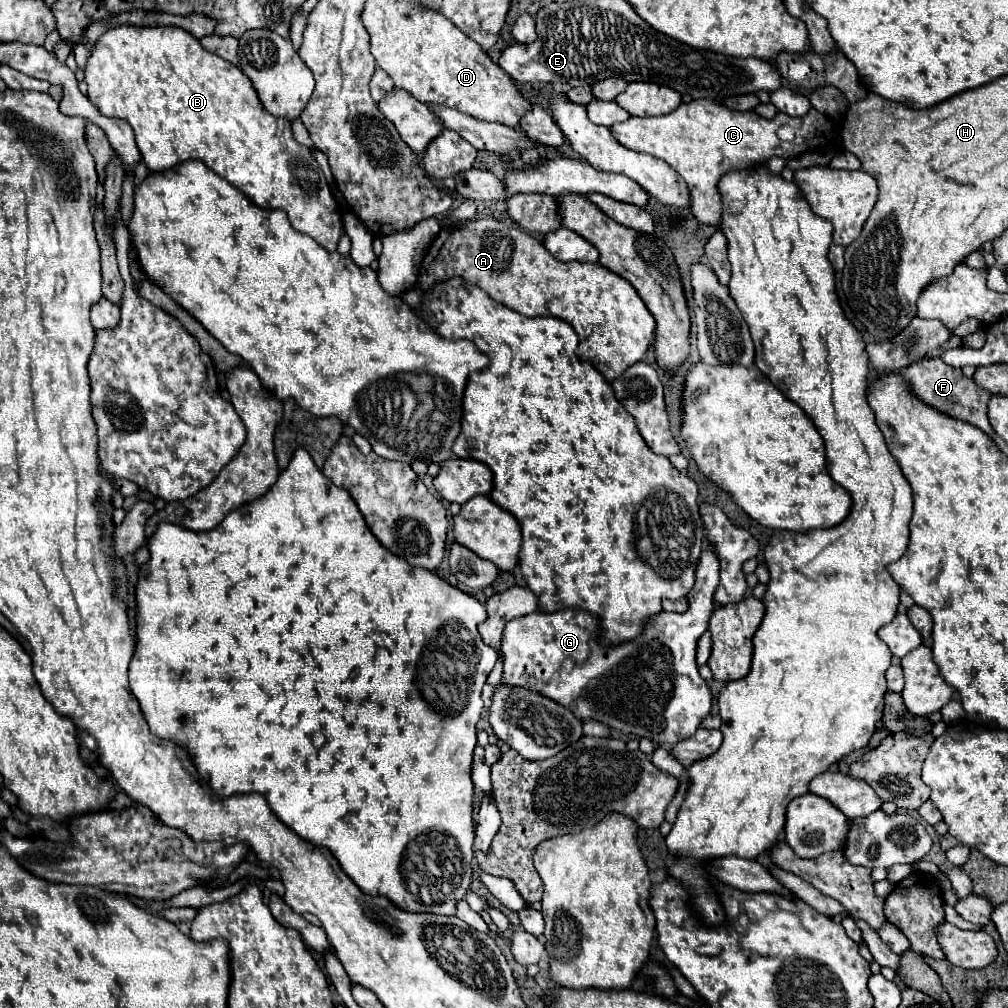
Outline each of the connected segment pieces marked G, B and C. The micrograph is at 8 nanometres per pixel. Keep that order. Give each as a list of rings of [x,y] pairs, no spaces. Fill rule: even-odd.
[[[706,543],[696,569],[696,585],[688,595],[688,613],[658,613],[646,623],[644,635],[620,647],[600,645],[598,621],[584,609],[560,609],[554,613],[536,611],[528,617],[510,621],[504,627],[504,641],[500,649],[504,655],[502,681],[508,685],[520,685],[526,689],[536,689],[538,693],[546,693],[546,697],[570,709],[578,719],[596,719],[612,729],[646,737],[664,747],[672,747],[678,741],[690,739],[712,707],[712,693],[698,673],[696,643],[708,629],[708,621],[714,611],[714,593],[720,585],[718,575],[720,561],[714,553],[714,545]]]
[[[112,27],[92,49],[84,75],[90,103],[102,115],[118,117],[132,125],[142,161],[150,171],[166,171],[182,161],[200,159],[258,207],[266,209],[270,203],[272,209],[284,209],[296,231],[310,235],[328,251],[336,249],[344,233],[342,215],[334,197],[330,197],[322,169],[310,157],[310,149],[292,139],[288,121],[262,111],[252,83],[236,65],[206,51],[190,33],[176,27]]]
[[[708,99],[682,103],[672,113],[660,117],[630,117],[624,123],[616,123],[610,131],[614,139],[626,149],[660,157],[670,167],[674,167],[688,185],[690,203],[696,219],[704,225],[720,225],[722,199],[718,191],[718,181],[728,171],[752,171],[764,167],[770,157],[790,159],[816,147],[842,145],[836,123],[816,109],[810,109],[810,113],[804,117],[788,117],[784,113],[778,113],[774,119],[764,119],[754,111],[732,111]],[[782,125],[794,127],[794,141],[784,143],[778,139],[776,129]]]

